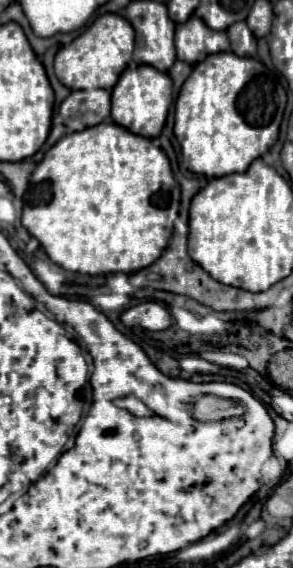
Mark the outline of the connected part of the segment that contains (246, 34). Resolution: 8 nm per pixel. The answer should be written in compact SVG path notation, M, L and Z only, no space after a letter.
M244 21L234 23L232 27L228 27L228 37L232 43L232 51L236 55L244 55L244 57L252 57L256 55L256 39L252 35L252 31L248 29L248 25Z

